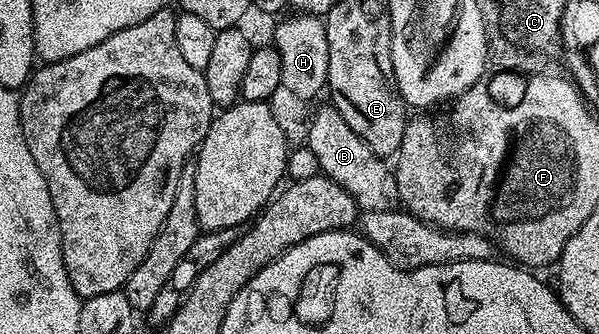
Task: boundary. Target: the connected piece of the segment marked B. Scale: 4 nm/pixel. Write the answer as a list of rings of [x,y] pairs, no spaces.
[[[333,107],[326,108],[319,109],[312,115],[311,122],[307,125],[305,141],[306,148],[317,155],[320,174],[345,187],[345,191],[349,191],[349,195],[353,195],[353,199],[359,204],[360,210],[385,211],[396,208],[400,199],[394,168],[372,151],[369,143],[365,143],[365,139],[361,139],[361,135],[357,135],[357,131],[349,127],[349,123],[345,123],[337,110]]]

